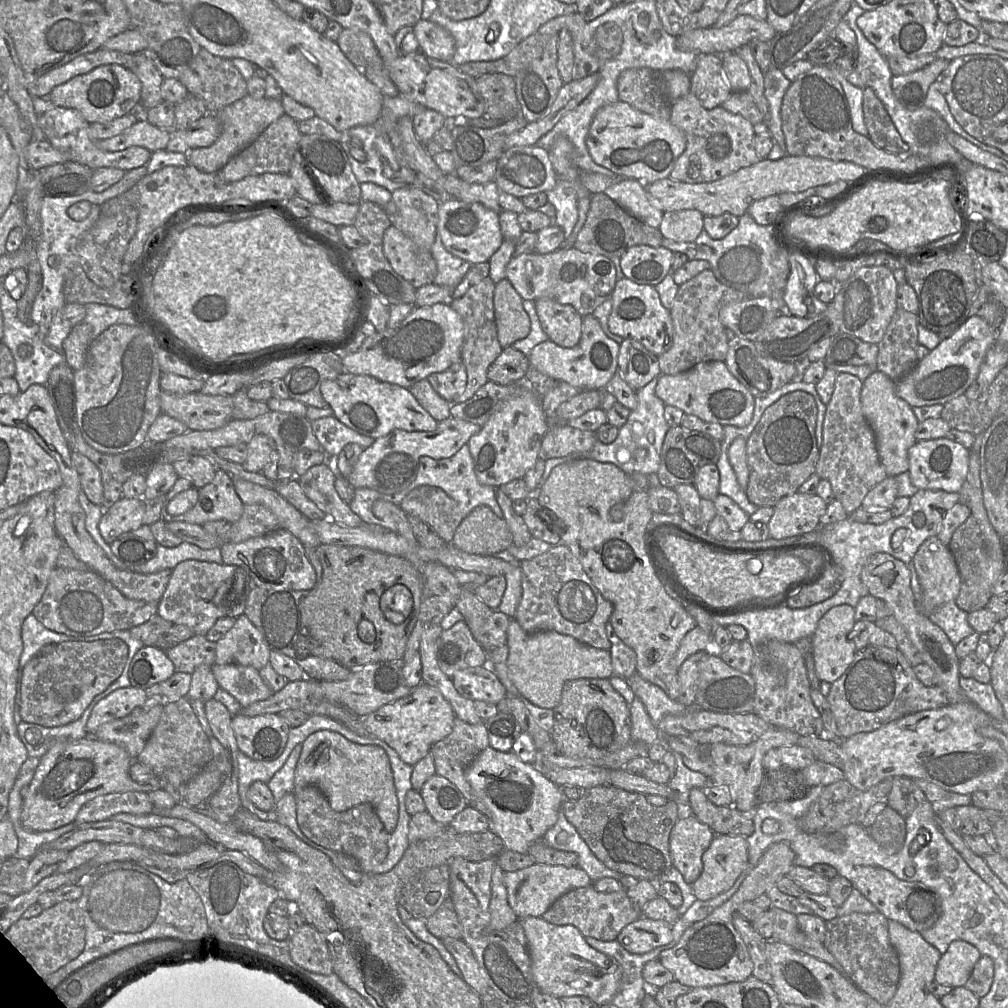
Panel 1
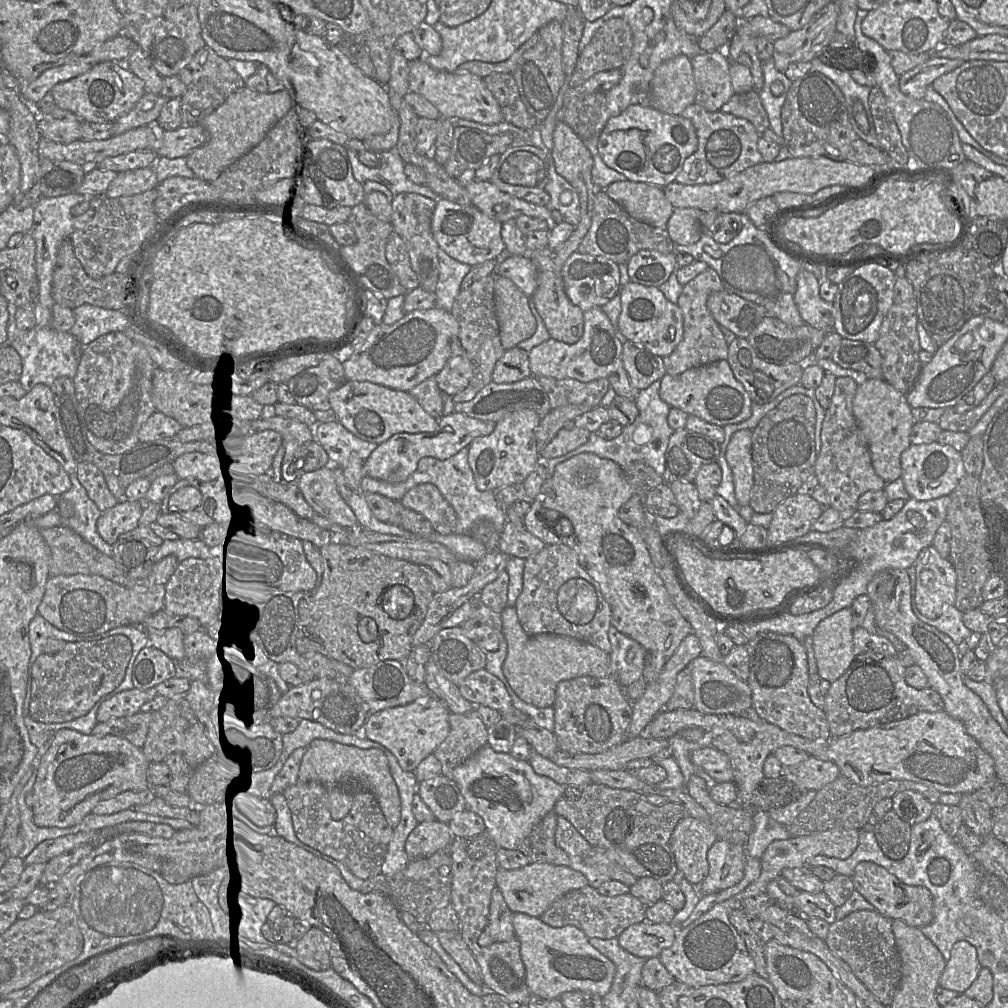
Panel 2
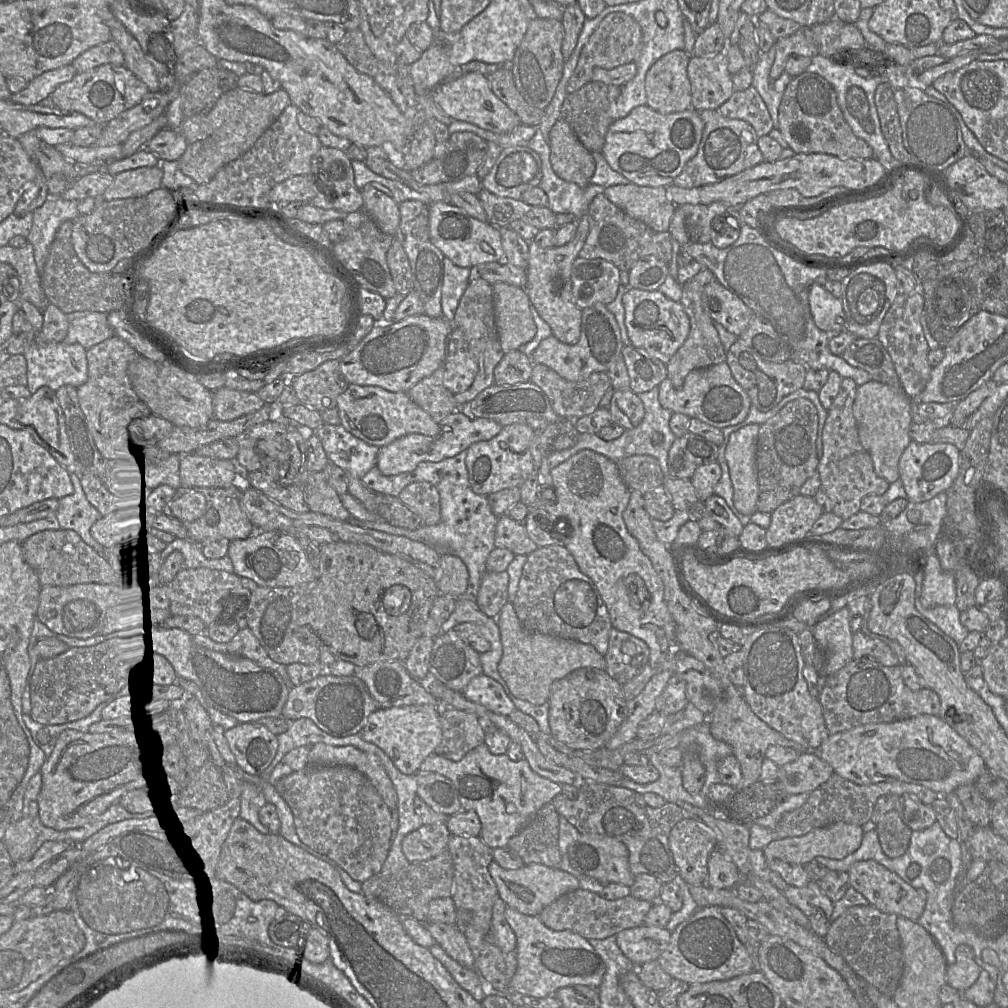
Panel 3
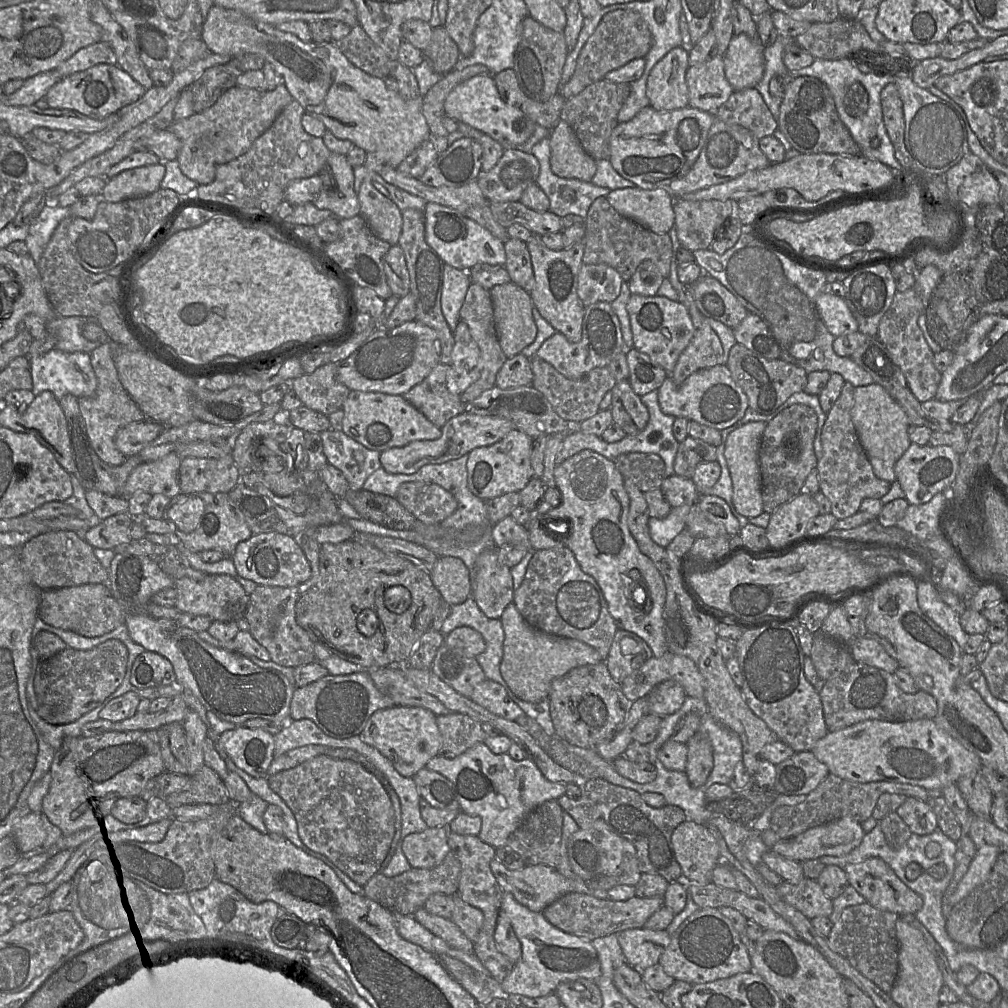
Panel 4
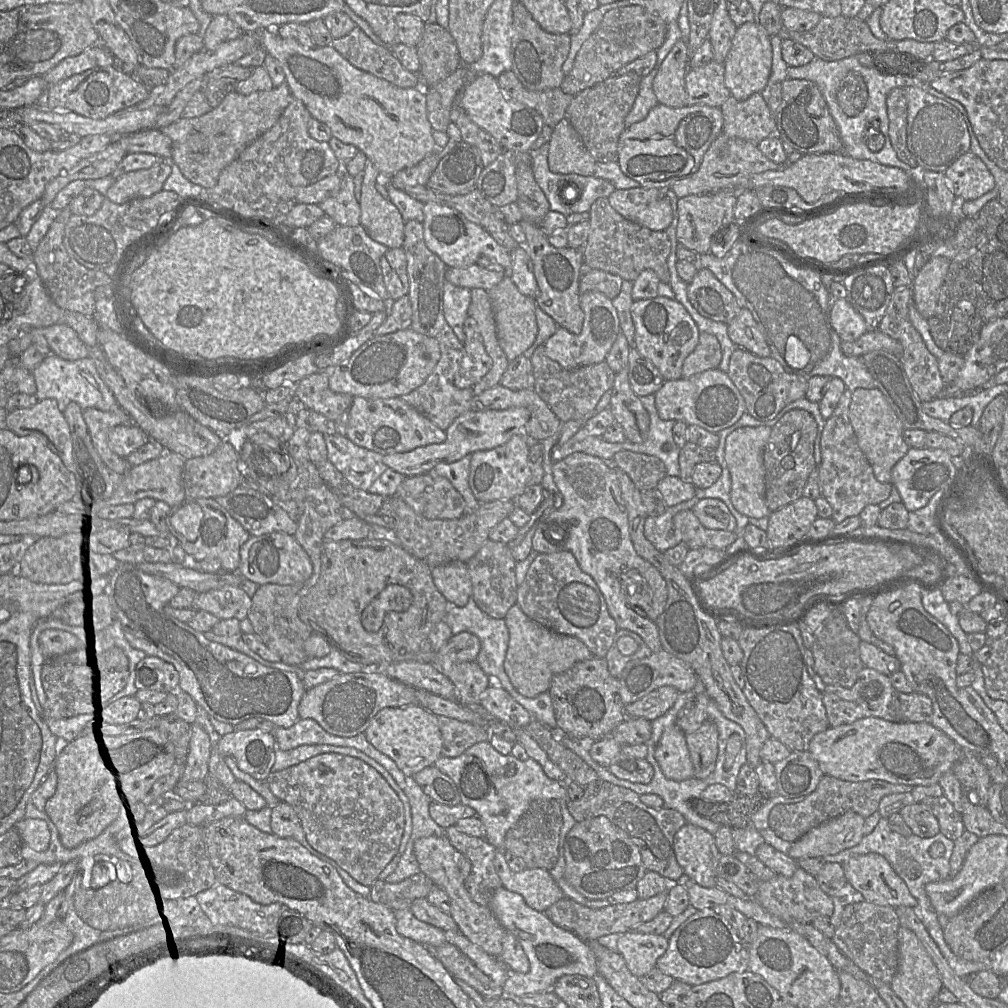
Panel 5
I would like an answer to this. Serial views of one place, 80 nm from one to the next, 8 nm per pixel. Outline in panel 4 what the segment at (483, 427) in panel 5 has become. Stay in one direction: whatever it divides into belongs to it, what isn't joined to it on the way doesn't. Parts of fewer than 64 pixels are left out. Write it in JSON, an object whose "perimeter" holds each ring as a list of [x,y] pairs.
{"perimeter":[[[465,411],[447,421],[441,428],[441,437],[436,440],[417,440],[381,452],[381,467],[390,474],[414,474],[424,465],[442,464],[458,459],[475,448],[490,446],[502,440],[513,429],[516,428],[508,419]]]}

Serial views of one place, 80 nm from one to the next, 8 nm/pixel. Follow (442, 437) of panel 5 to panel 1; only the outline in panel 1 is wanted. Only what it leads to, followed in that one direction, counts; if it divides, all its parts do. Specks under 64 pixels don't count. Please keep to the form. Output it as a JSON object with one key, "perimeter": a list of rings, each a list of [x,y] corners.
{"perimeter":[[[343,373],[321,383],[320,391],[341,423],[357,433],[377,439],[393,430],[434,431],[438,422],[420,405],[407,388],[368,375]]]}

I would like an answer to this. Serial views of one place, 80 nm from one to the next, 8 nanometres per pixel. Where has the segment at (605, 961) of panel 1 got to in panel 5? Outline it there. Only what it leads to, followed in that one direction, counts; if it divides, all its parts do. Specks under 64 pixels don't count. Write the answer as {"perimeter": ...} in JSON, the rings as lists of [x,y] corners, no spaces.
{"perimeter":[[[500,887],[494,892],[488,907],[506,932],[512,933],[519,941],[530,966],[527,973],[509,971],[509,977],[502,986],[501,998],[520,999],[526,994],[550,990],[564,975],[593,978],[597,974],[595,958],[587,942],[556,926],[544,912],[529,907],[520,894]]]}

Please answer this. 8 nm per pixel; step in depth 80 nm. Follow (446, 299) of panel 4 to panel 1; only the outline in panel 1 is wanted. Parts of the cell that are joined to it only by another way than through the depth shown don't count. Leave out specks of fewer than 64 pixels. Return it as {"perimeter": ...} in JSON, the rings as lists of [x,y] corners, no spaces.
{"perimeter":[[[437,231],[431,253],[437,264],[437,274],[433,283],[439,286],[455,288],[472,266],[468,261],[446,250]]]}

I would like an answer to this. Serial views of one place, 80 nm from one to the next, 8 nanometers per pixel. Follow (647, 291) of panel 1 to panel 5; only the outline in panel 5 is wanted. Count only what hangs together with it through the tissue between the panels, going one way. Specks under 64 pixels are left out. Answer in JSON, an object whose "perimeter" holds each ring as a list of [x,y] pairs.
{"perimeter":[[[657,296],[634,301],[631,316],[635,326],[634,348],[659,370],[665,380],[681,378],[684,360],[697,346],[700,334],[685,307],[675,299]]]}

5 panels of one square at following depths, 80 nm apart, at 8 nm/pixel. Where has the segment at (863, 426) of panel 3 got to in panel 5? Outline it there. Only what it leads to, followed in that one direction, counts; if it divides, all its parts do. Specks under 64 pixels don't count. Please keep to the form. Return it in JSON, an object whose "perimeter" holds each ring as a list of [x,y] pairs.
{"perimeter":[[[857,388],[852,392],[849,419],[858,445],[881,483],[892,483],[893,466],[907,453],[909,446],[903,439],[904,428],[878,388]]]}

